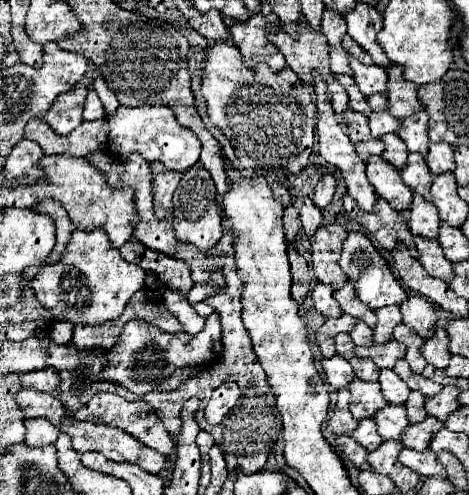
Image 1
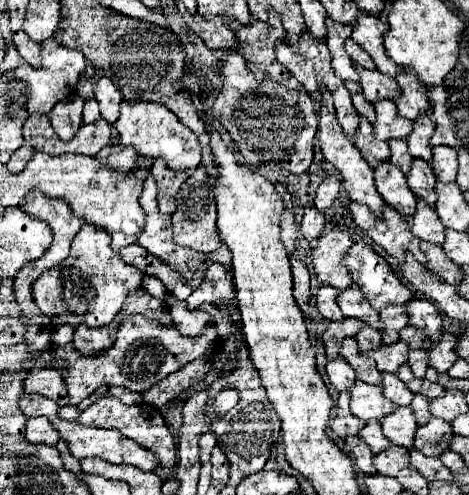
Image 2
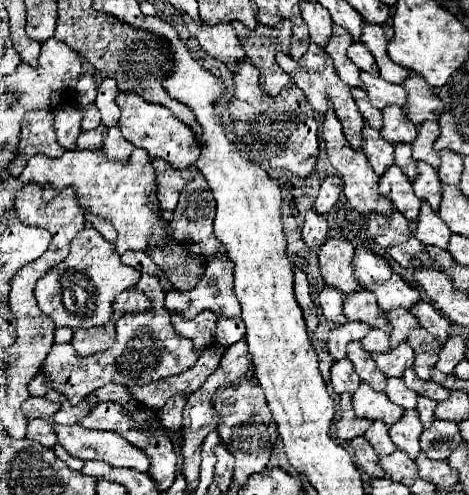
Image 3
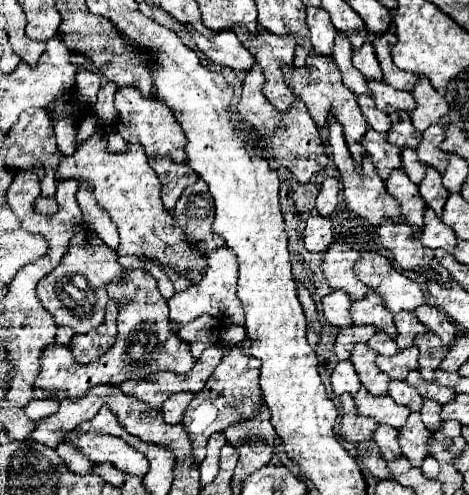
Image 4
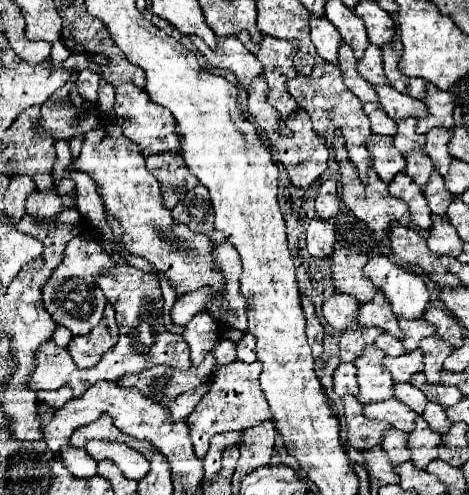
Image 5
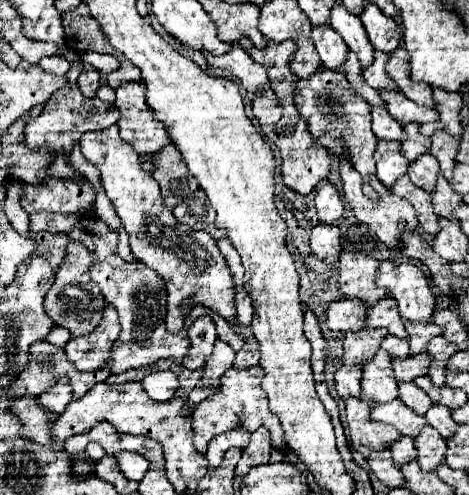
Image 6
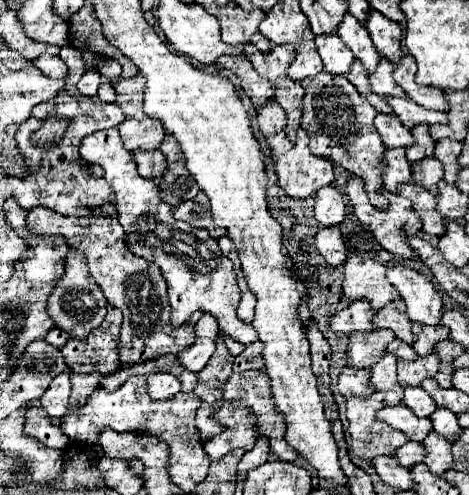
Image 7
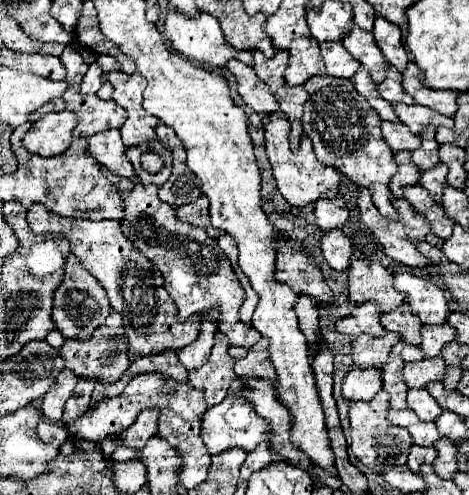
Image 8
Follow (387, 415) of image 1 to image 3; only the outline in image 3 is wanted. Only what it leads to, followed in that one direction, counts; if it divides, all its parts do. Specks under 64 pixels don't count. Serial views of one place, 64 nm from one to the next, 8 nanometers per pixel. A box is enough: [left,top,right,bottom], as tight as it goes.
[388,410,422,460]

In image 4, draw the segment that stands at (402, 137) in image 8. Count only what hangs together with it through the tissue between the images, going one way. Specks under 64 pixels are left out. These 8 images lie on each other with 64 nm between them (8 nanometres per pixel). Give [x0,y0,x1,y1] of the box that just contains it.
[358,96,390,132]

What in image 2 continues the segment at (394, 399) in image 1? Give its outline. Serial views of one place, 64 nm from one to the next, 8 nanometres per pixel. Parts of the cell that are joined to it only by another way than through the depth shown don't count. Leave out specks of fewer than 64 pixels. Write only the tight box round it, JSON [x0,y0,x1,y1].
[382,372,414,406]

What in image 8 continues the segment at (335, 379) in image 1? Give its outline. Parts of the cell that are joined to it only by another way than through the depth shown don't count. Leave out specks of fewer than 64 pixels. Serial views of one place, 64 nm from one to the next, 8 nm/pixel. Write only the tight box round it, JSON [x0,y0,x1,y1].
[342,368,382,400]

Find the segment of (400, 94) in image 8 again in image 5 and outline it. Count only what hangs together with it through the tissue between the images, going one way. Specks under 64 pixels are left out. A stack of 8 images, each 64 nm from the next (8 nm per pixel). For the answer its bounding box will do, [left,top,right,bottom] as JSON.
[358,44,388,84]

